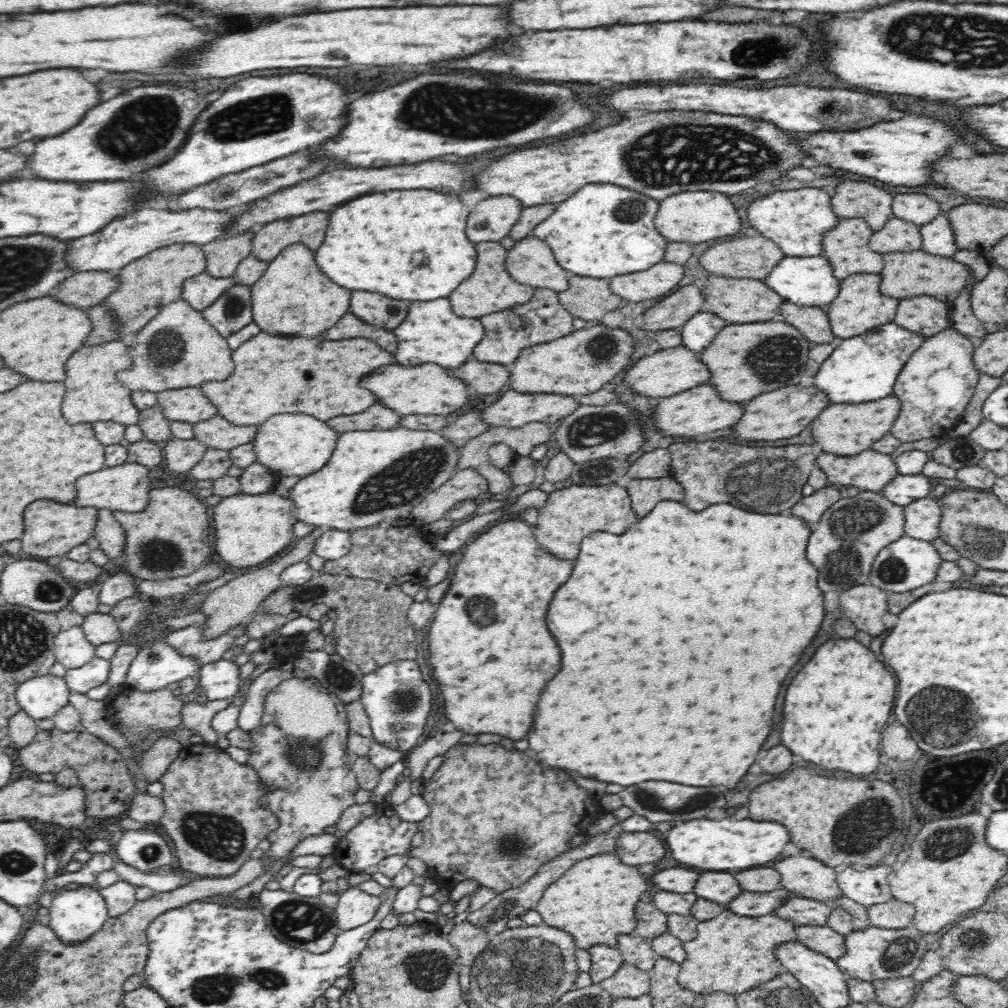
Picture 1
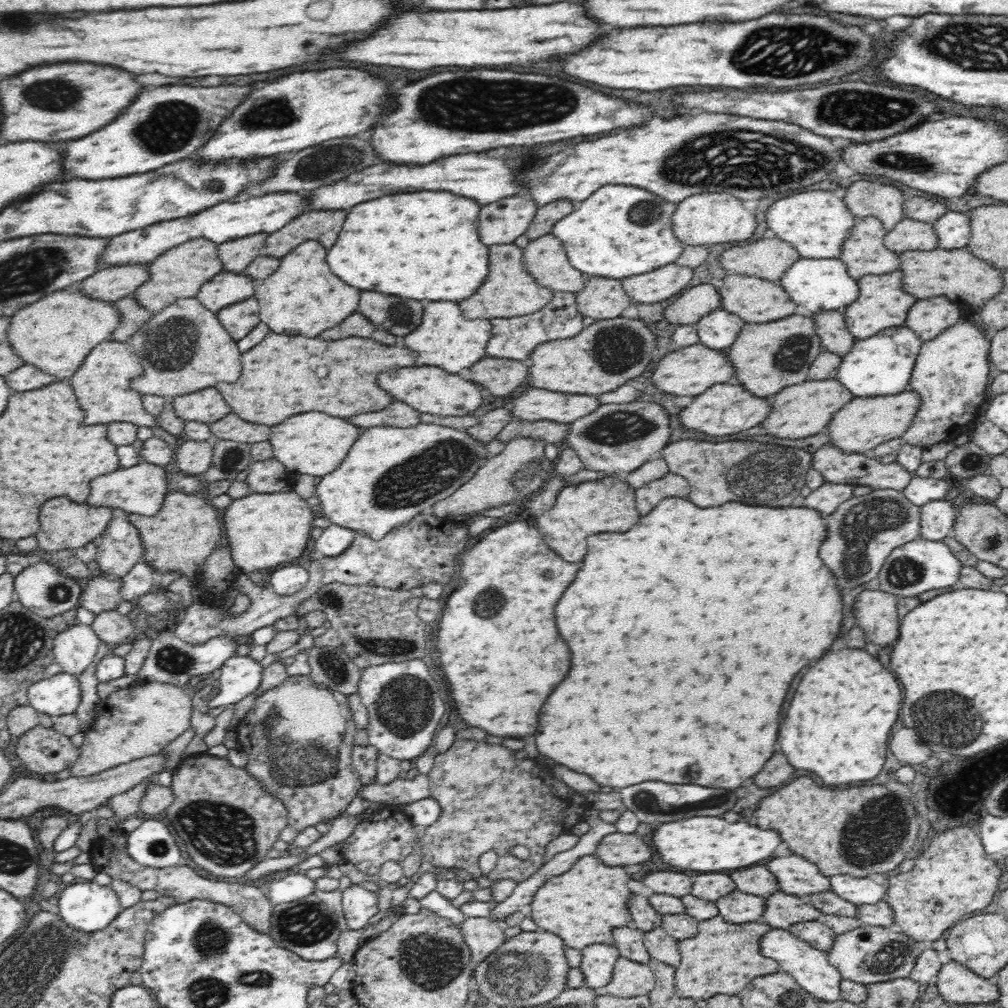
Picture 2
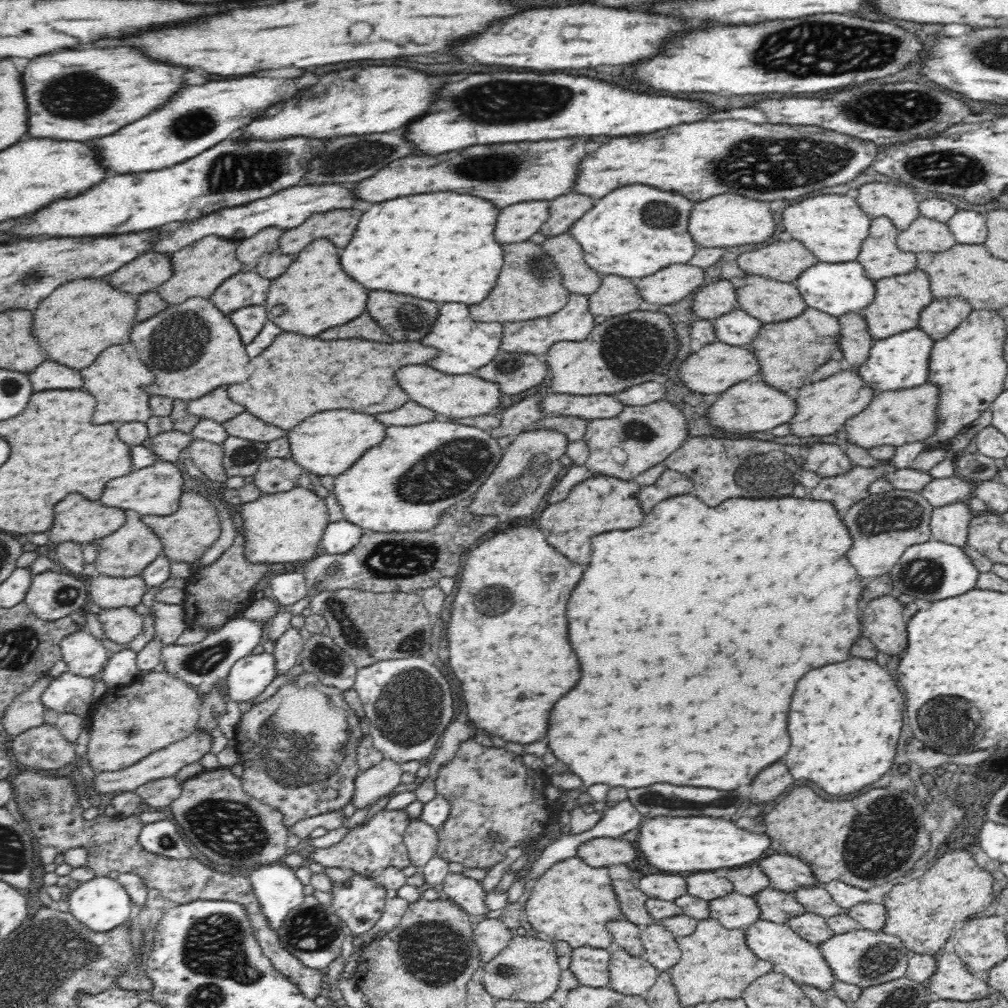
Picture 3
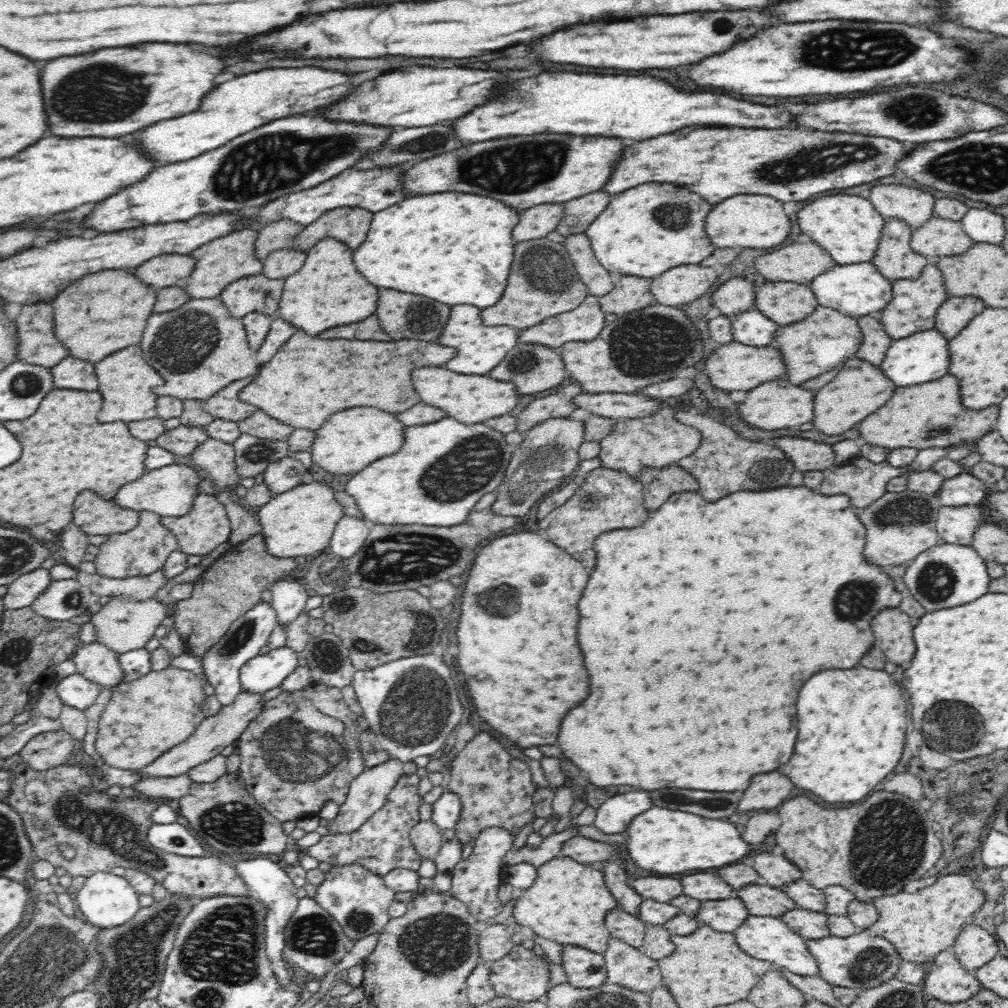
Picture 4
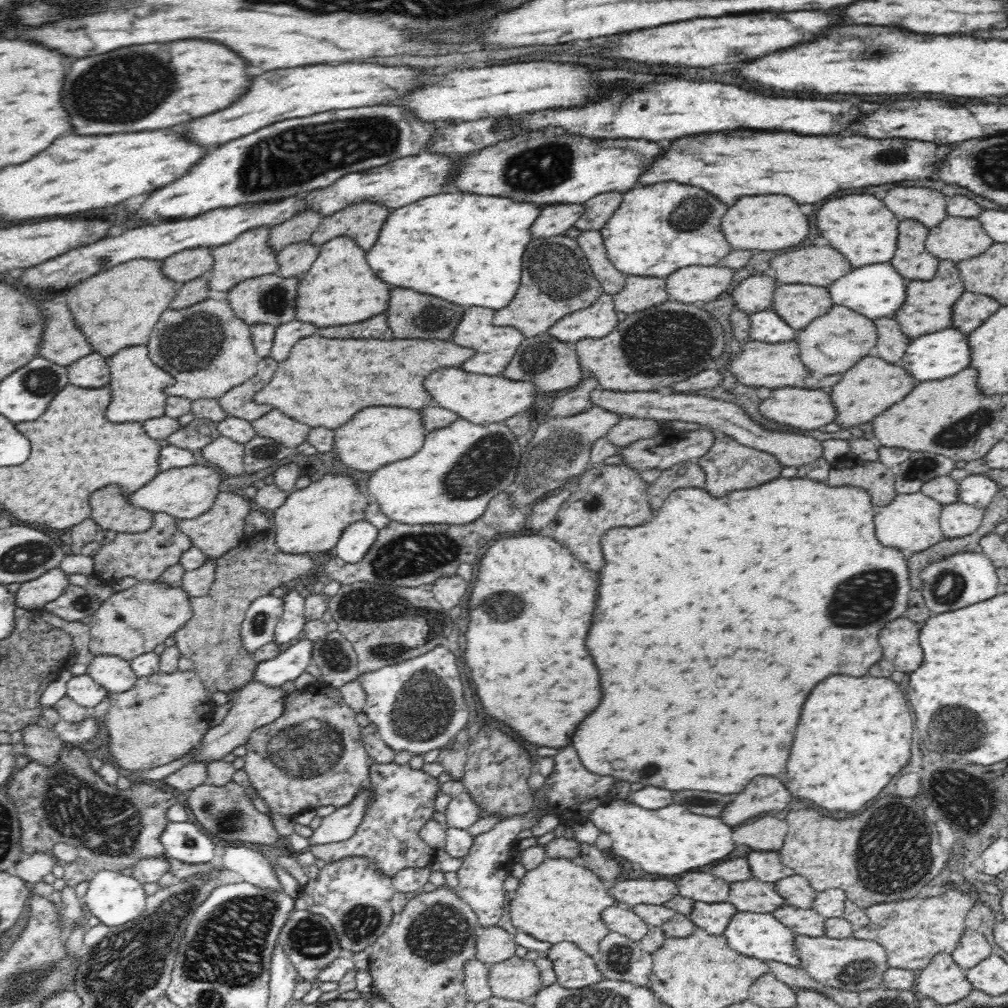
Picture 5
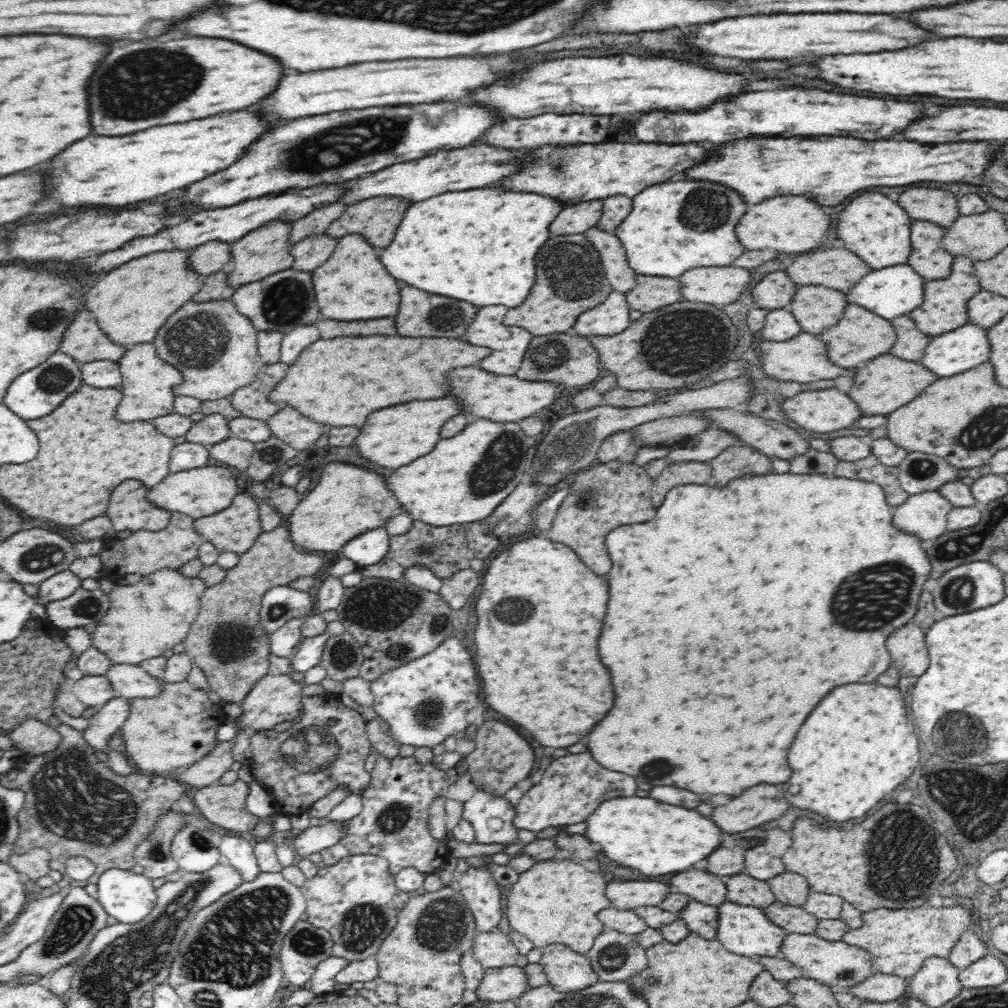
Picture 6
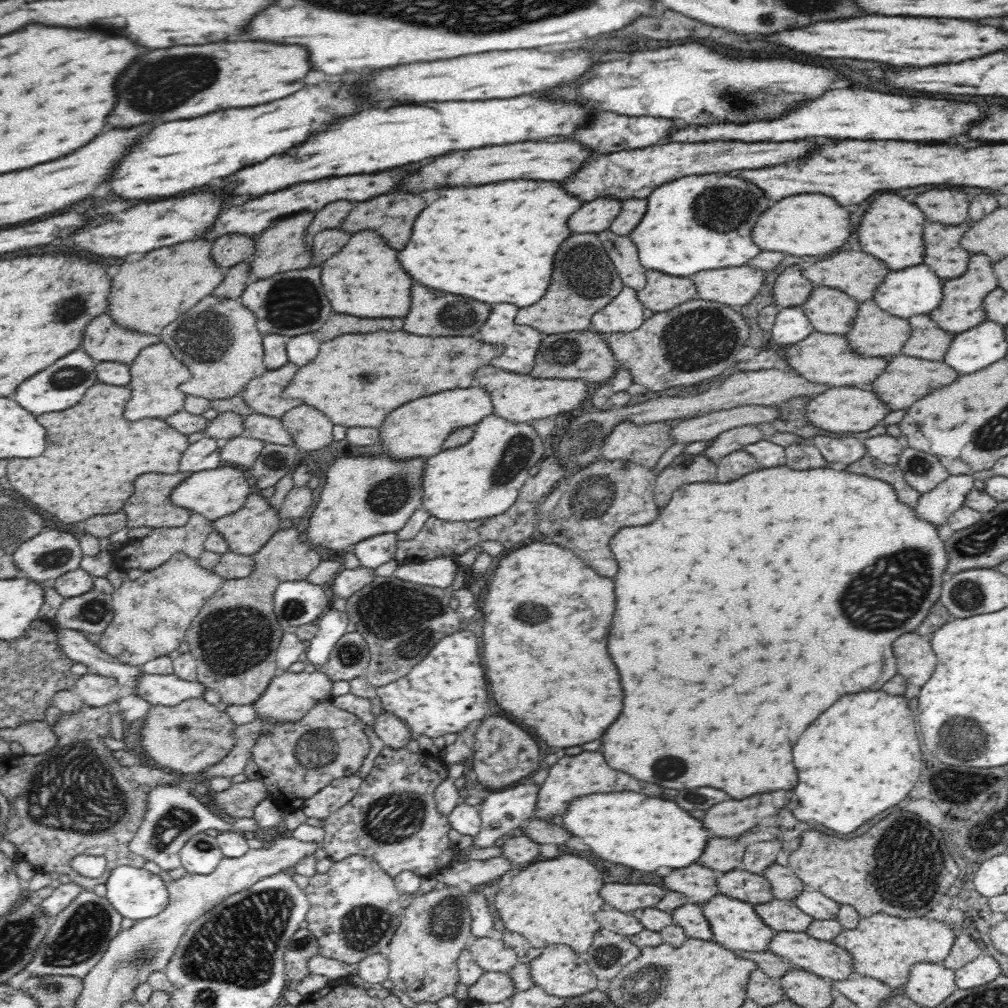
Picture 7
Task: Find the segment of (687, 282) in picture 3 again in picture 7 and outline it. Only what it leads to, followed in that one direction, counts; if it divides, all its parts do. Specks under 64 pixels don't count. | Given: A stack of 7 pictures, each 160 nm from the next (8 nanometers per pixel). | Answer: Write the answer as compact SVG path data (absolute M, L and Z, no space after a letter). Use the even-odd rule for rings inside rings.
M742 265L704 270L692 276L700 299L722 303L733 308L747 305L766 282L767 272L761 268Z

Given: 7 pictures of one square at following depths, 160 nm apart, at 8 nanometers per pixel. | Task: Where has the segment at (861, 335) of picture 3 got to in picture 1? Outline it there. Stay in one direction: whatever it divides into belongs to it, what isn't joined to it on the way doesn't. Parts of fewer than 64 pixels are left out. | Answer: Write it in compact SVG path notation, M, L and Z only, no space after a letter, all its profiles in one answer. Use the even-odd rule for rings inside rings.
M788 301L781 306L781 313L788 324L794 326L809 340L811 344L837 345L839 339L832 332L831 324L822 307L801 307Z

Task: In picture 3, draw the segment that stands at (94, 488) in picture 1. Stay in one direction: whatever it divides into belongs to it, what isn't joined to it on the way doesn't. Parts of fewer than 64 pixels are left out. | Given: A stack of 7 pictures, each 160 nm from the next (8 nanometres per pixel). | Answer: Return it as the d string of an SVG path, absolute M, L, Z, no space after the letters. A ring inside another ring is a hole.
M158 460L152 466L135 469L128 476L110 480L100 500L104 506L136 511L141 516L168 516L179 509L183 482L182 471L175 463Z

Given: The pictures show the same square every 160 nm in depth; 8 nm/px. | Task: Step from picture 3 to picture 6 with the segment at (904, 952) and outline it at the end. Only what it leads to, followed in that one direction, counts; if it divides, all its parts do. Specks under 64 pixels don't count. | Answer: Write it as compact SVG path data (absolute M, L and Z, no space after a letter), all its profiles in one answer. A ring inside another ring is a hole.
M787 933L780 950L782 958L801 968L802 976L823 982L836 990L854 986L875 973L870 953L856 945L846 944L843 940L829 941L816 934Z

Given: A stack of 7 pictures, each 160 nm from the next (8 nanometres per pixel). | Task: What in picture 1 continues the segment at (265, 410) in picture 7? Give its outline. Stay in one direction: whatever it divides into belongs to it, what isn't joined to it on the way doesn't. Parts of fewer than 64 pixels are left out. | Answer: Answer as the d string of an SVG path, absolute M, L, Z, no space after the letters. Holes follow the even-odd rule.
M198 387L179 388L158 393L159 405L168 421L195 423L214 418L216 406Z

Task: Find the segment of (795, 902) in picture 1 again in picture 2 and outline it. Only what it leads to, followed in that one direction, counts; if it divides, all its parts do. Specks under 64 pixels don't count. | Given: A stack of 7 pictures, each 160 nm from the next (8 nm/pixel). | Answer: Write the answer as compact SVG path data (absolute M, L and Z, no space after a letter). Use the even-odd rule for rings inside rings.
M777 890L766 898L762 922L771 928L788 929L790 925L806 920L817 920L821 912L803 902L802 898Z

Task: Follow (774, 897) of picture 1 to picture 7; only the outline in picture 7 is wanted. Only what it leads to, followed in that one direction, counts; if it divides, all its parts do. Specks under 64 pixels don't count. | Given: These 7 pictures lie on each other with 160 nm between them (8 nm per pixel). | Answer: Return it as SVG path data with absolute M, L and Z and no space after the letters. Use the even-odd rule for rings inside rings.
M695 902L679 906L672 912L674 922L680 925L687 937L712 941L714 935L708 919L702 914L702 907Z

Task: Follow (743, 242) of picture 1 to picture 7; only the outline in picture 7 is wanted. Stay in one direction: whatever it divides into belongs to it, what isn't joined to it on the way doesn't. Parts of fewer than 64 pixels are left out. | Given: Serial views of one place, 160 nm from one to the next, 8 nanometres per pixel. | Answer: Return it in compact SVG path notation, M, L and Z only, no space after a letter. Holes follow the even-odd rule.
M854 250L830 254L826 256L826 260L820 260L816 264L805 264L802 269L804 277L808 278L810 283L818 287L840 289L857 300L858 303L872 299L876 289L882 286L886 274L892 271L885 262L880 262L875 256L866 254L866 252L854 252Z

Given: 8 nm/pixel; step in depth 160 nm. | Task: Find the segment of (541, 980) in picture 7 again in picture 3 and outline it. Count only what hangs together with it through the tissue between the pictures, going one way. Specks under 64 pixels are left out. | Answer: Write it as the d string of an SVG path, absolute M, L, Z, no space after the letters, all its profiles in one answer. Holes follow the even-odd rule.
M578 947L572 949L569 969L581 986L602 988L609 984L610 950Z

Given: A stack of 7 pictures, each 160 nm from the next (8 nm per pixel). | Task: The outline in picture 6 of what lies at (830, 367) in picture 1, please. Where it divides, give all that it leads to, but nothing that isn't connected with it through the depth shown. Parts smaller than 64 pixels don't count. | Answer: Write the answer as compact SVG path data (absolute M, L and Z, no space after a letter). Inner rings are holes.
M972 322L945 332L943 335L935 335L926 347L924 356L920 362L928 370L942 378L959 375L964 370L970 370L982 362L988 361L992 349L987 335L987 329Z

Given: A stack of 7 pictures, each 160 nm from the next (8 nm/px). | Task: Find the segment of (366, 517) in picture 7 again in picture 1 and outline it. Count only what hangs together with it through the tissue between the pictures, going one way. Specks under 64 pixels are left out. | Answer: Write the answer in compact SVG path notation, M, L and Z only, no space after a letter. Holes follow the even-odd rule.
M274 492L258 495L240 493L222 497L214 507L216 552L223 563L236 568L266 564L272 556L287 549L294 542L295 506L290 498L282 497Z

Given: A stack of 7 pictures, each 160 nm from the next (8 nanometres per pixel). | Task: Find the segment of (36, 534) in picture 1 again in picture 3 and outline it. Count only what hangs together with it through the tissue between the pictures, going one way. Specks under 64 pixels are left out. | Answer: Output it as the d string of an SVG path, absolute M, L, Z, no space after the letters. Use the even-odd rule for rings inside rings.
M70 494L60 504L56 504L56 522L50 530L50 544L52 546L60 542L78 542L81 544L96 543L99 539L116 532L126 522L126 513L122 508L102 506L100 502L92 502L80 494Z

